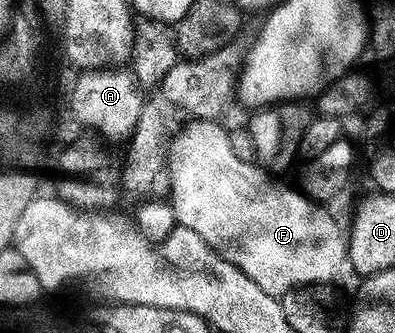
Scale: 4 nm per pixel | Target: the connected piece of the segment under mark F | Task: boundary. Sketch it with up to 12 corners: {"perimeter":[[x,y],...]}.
{"perimeter":[[192,120],[166,149],[177,225],[277,298],[335,281],[327,207]]}

